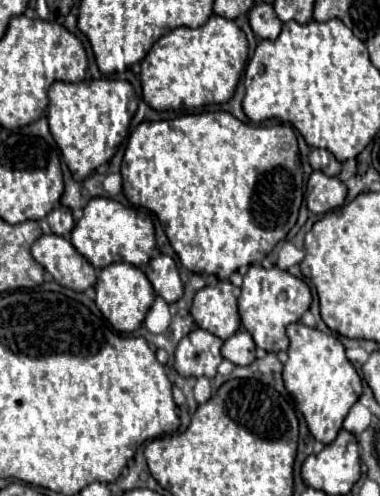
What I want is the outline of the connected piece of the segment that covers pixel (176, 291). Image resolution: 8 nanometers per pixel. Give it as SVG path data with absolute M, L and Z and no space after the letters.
M167 255L153 257L145 267L145 275L151 281L155 293L163 297L167 303L175 303L183 295L183 283L179 279L177 265L171 257Z

